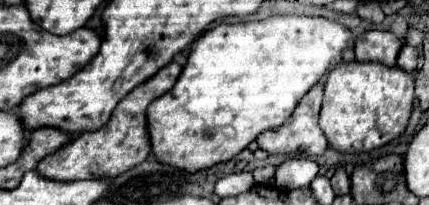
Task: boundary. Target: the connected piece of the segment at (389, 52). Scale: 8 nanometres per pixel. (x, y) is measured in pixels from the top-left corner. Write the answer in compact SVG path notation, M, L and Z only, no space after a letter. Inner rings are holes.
M365 31L355 39L355 59L357 61L377 61L393 67L403 43L389 31Z

